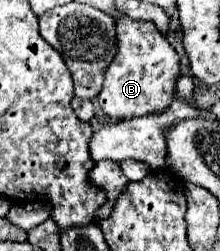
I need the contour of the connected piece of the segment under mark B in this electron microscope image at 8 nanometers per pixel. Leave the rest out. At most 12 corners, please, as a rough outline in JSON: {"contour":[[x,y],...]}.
{"contour":[[117,20],[97,102],[115,122],[159,114],[181,76],[153,22]]}

